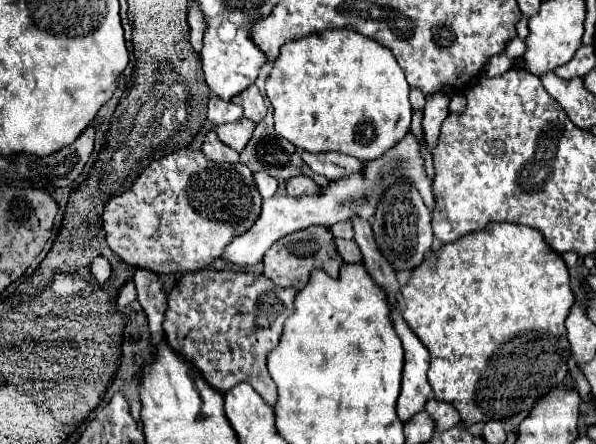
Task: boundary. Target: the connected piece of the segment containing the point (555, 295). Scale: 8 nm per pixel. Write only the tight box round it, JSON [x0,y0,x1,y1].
[401,223,575,427]

